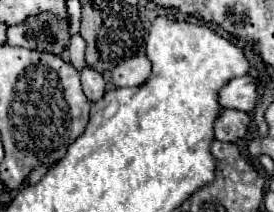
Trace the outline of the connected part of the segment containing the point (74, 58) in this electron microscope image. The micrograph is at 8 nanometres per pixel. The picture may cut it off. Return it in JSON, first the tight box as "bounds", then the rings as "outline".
{"bounds":[69,35,85,71],"outline":[[[81,35],[71,37],[71,43],[69,43],[69,59],[71,59],[71,63],[75,65],[77,71],[81,71],[81,69],[85,67],[85,59],[83,59],[85,47],[79,47],[79,45],[85,45],[83,37],[81,37]]]}

